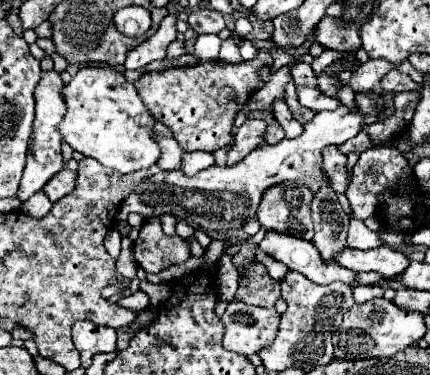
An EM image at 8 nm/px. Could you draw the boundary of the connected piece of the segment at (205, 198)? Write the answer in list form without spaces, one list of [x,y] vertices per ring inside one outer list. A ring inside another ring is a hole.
[[[374,92],[372,104],[376,112],[370,114],[362,112],[358,106],[356,110],[350,110],[346,104],[340,104],[332,112],[318,112],[308,124],[304,124],[304,132],[300,136],[284,138],[278,144],[262,144],[234,166],[210,166],[198,172],[192,182],[180,170],[158,172],[150,180],[142,182],[138,186],[138,192],[126,196],[126,200],[120,206],[118,218],[126,220],[130,212],[138,212],[144,218],[172,214],[178,220],[188,222],[192,228],[230,230],[240,228],[240,224],[246,224],[250,218],[256,216],[264,192],[272,186],[298,180],[298,184],[304,184],[306,188],[310,188],[312,194],[316,194],[322,186],[322,148],[332,144],[340,146],[346,140],[354,138],[360,130],[364,130],[364,126],[376,122],[380,114],[386,110],[384,96]]]

